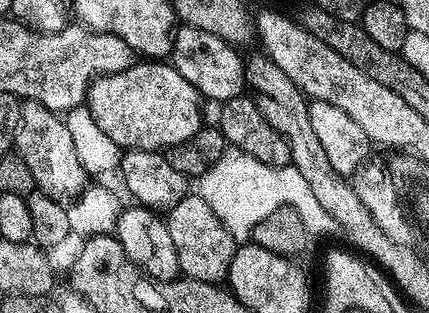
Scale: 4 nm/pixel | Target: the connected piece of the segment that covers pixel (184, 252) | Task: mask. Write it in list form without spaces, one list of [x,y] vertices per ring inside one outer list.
[[[187,195],[176,207],[165,214],[164,220],[179,256],[181,272],[191,281],[222,283],[227,280],[230,264],[234,258],[234,236],[223,227],[222,220],[197,195]]]

